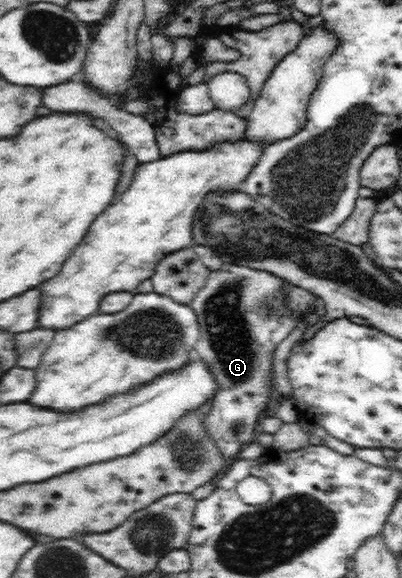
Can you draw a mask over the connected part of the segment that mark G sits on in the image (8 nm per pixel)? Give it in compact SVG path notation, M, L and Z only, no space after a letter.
M223 263L220 270L211 270L208 273L206 284L201 287L190 304L200 326L200 338L195 344L195 353L208 364L210 373L214 375L216 384L220 386L212 400L209 413L202 417L205 433L224 458L234 459L240 450L254 441L260 412L268 406L268 400L270 400L274 350L300 322L299 319L289 318L287 306L285 306L286 297L281 292L285 284L286 281L275 274Z

